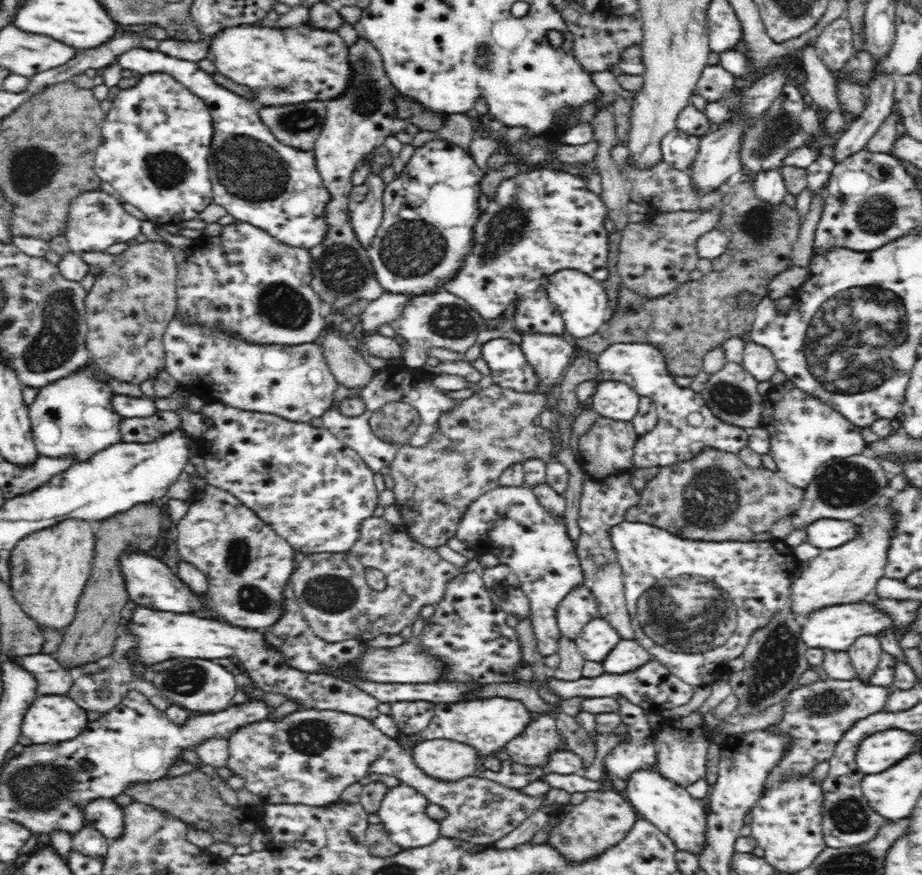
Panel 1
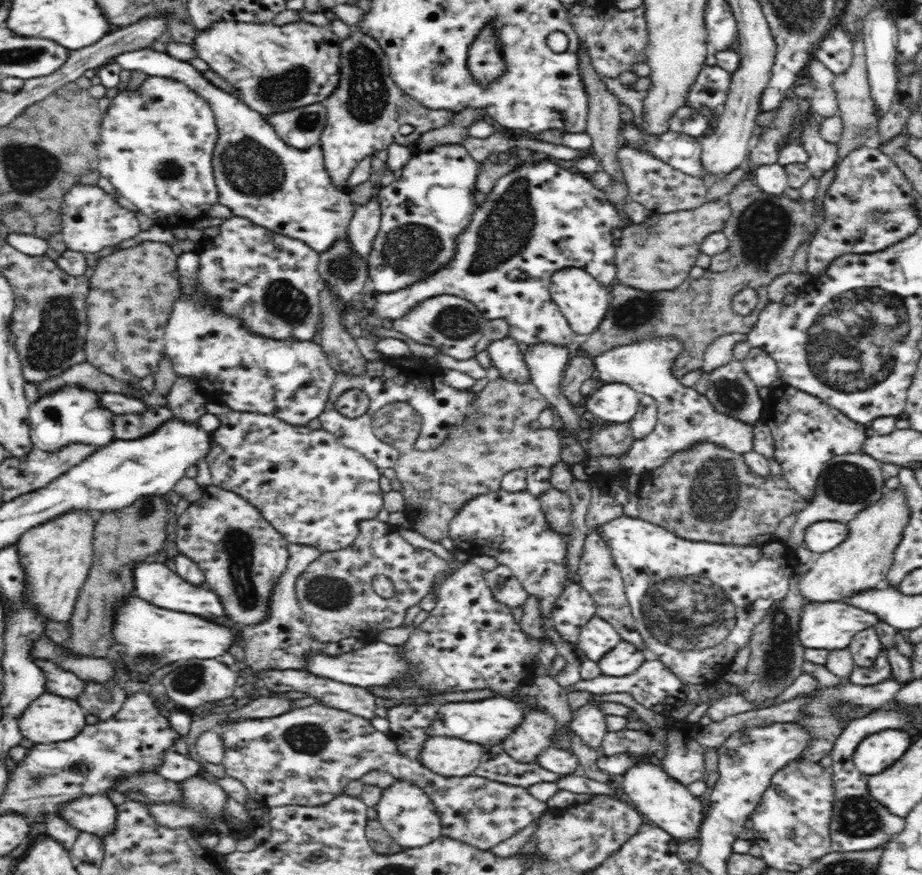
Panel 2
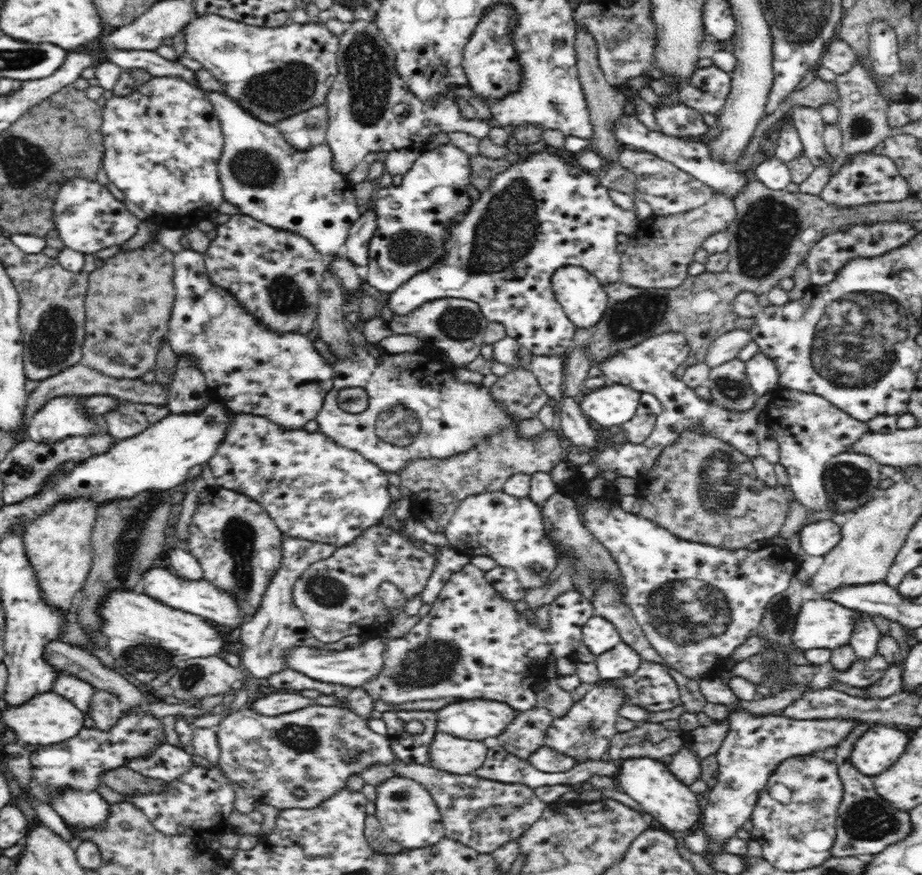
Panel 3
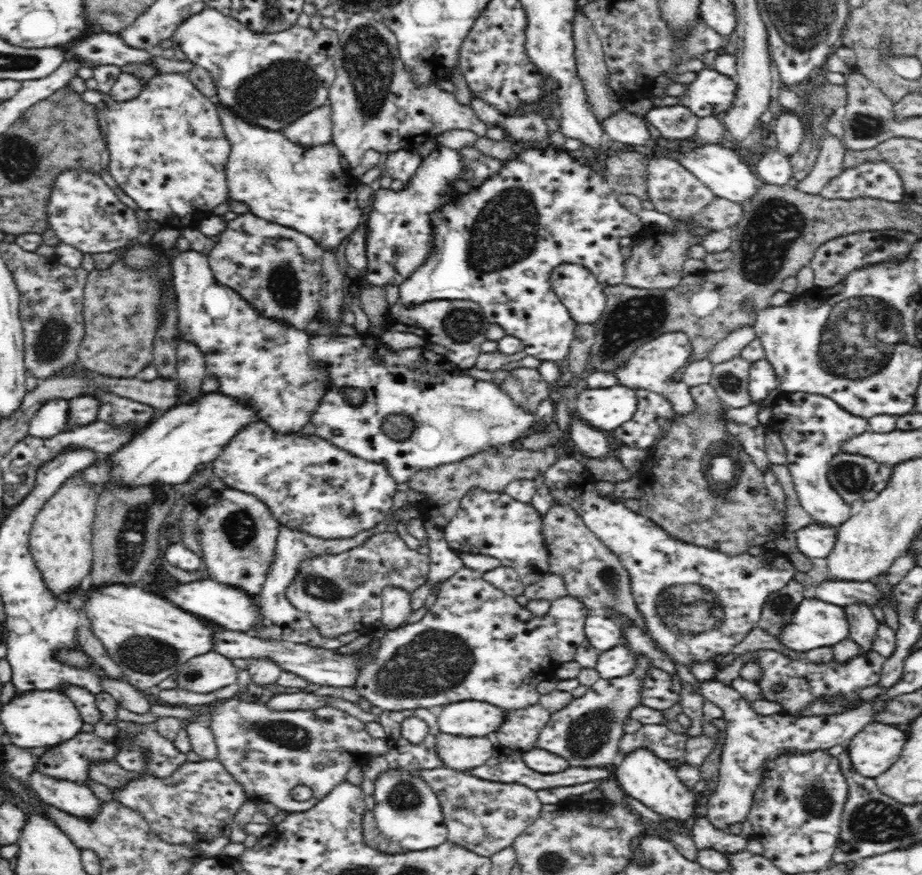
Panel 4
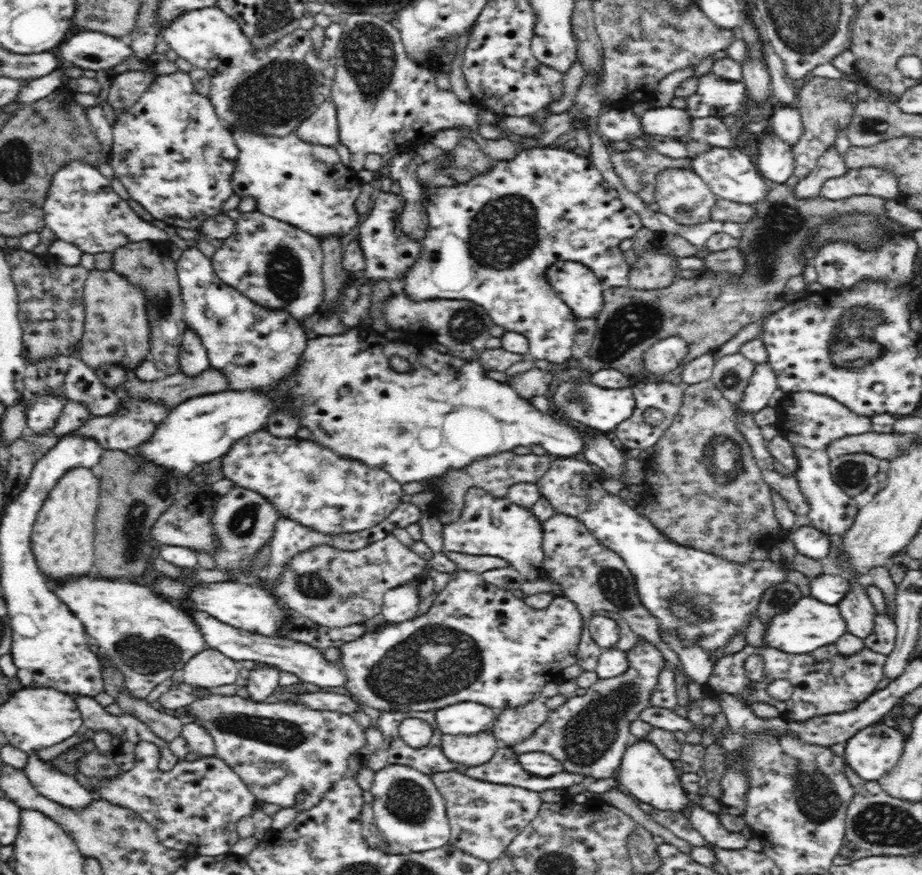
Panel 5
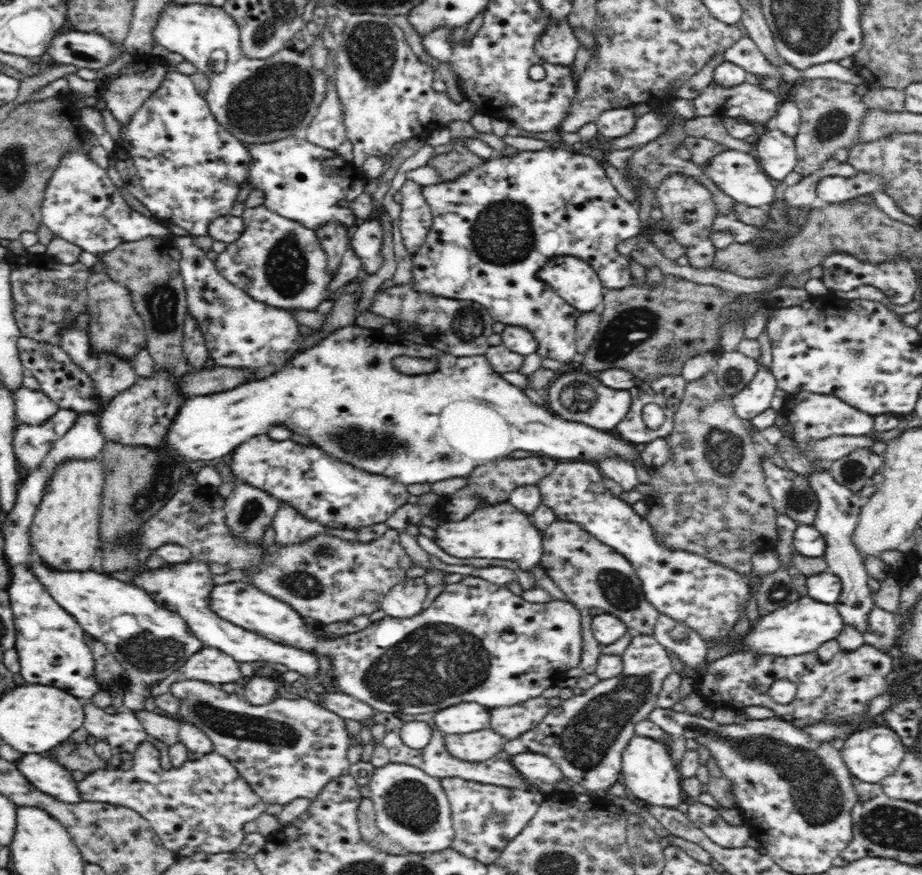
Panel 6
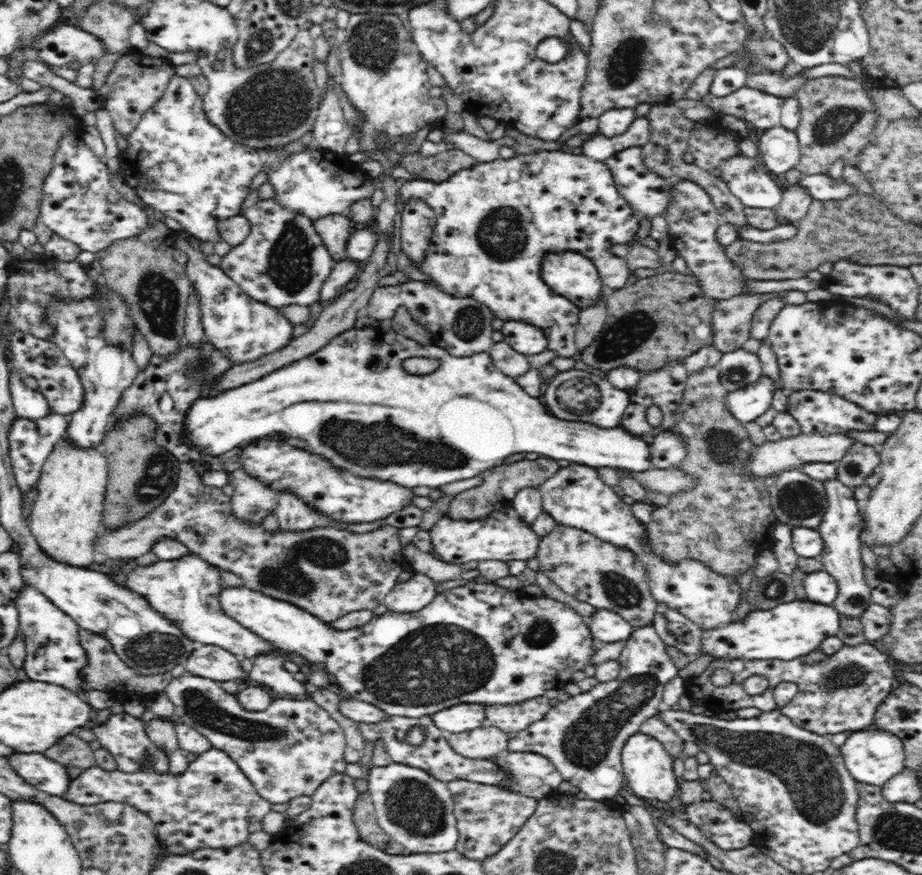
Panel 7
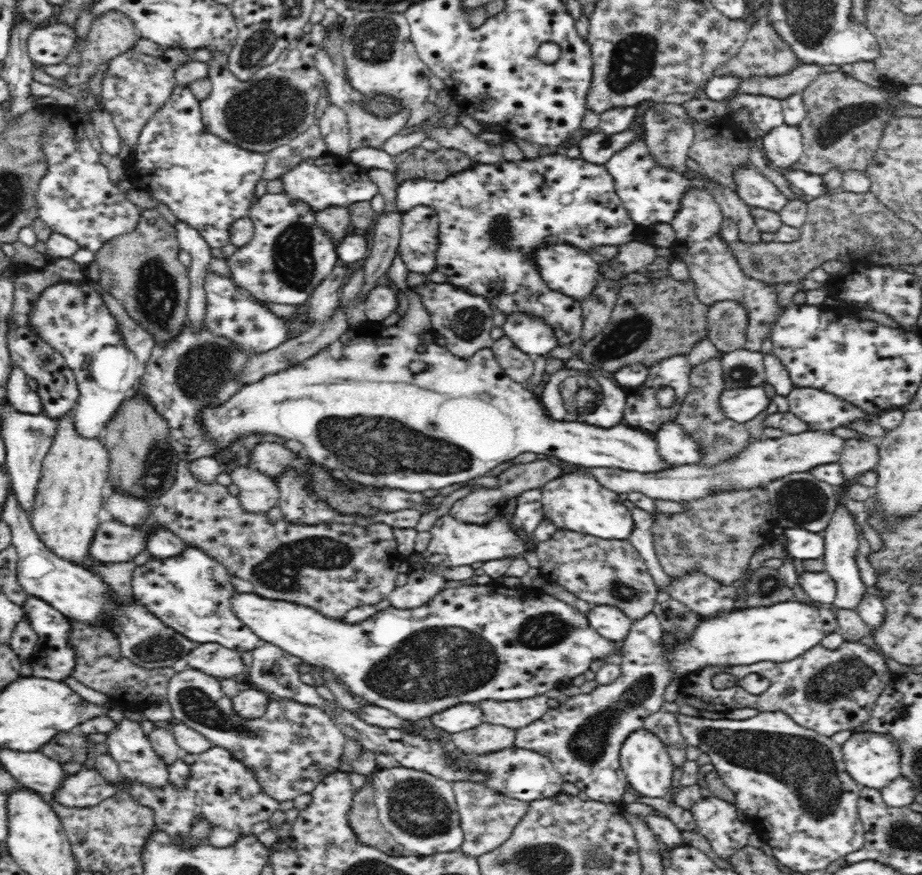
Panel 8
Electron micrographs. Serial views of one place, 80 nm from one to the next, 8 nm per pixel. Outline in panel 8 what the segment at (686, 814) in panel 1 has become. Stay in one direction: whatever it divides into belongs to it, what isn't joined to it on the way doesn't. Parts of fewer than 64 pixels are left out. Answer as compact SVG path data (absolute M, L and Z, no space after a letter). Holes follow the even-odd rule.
M645 728L632 732L622 744L619 761L635 794L641 797L669 799L674 767L666 745L658 736Z

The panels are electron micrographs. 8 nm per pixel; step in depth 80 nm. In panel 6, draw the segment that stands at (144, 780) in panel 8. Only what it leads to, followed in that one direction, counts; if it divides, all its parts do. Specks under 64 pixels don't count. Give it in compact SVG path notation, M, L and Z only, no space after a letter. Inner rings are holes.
M84 701L83 709L85 712L84 728L86 728L90 735L95 736L97 740L100 739L110 745L112 768L120 770L132 769L134 753L138 745L143 742L149 742L153 748L159 751L162 769L170 770L173 768L172 761L170 761L169 746L164 741L147 734L143 724L133 712L119 710L118 713L108 714L104 712L103 708L96 707L94 703L89 701Z

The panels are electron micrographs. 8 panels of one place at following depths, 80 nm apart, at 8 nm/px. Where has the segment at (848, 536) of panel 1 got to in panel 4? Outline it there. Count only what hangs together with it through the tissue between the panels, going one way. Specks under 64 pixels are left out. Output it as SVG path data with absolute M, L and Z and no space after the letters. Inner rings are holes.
M818 523L795 532L797 548L810 558L826 558L836 542L837 528Z

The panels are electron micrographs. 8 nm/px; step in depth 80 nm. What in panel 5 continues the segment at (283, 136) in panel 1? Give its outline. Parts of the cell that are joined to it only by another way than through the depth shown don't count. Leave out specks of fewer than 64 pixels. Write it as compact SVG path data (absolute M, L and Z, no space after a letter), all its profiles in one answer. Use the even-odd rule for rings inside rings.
M326 100L306 120L303 120L295 130L295 135L310 144L334 146L338 144L339 128L335 104Z

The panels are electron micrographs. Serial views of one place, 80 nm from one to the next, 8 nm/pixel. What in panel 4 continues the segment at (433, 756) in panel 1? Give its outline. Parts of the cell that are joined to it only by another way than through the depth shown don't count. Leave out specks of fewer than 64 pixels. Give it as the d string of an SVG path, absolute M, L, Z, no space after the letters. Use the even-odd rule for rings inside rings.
M437 733L436 750L445 768L465 773L483 766L495 748L486 736L464 737Z

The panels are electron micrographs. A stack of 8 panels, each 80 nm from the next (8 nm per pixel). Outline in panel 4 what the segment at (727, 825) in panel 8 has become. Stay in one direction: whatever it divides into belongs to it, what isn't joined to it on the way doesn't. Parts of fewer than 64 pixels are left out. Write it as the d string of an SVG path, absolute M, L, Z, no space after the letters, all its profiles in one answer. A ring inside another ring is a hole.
M695 816L692 826L692 842L698 850L712 848L722 852L744 851L747 840L716 829L706 816Z

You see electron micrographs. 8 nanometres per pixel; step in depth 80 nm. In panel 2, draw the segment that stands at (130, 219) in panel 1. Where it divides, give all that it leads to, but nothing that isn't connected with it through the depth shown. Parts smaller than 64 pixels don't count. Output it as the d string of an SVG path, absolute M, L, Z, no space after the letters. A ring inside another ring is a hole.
M77 183L72 186L61 201L59 221L67 248L90 257L106 246L115 246L134 238L141 231L135 213L122 207L116 196L105 192L97 184Z

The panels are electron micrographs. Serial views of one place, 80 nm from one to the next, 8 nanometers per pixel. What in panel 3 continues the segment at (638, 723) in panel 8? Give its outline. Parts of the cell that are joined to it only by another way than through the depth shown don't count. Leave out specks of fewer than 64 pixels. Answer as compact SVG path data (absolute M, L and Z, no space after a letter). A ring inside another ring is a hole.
M600 679L596 686L589 686L584 697L575 702L563 717L553 718L552 726L546 732L544 745L576 759L577 763L601 761L606 757L609 738L617 732L615 722L620 717L619 706L631 703L623 688L605 684Z

